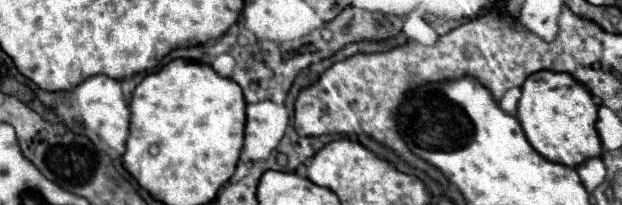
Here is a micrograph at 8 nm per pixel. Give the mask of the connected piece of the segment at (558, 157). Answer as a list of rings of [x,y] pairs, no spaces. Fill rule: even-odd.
[[[537,72],[531,74],[523,88],[517,110],[517,120],[523,126],[523,132],[529,144],[547,160],[577,168],[589,158],[599,158],[603,154],[601,138],[595,130],[597,106],[591,100],[591,94],[585,86],[575,82],[569,74],[559,72]]]

